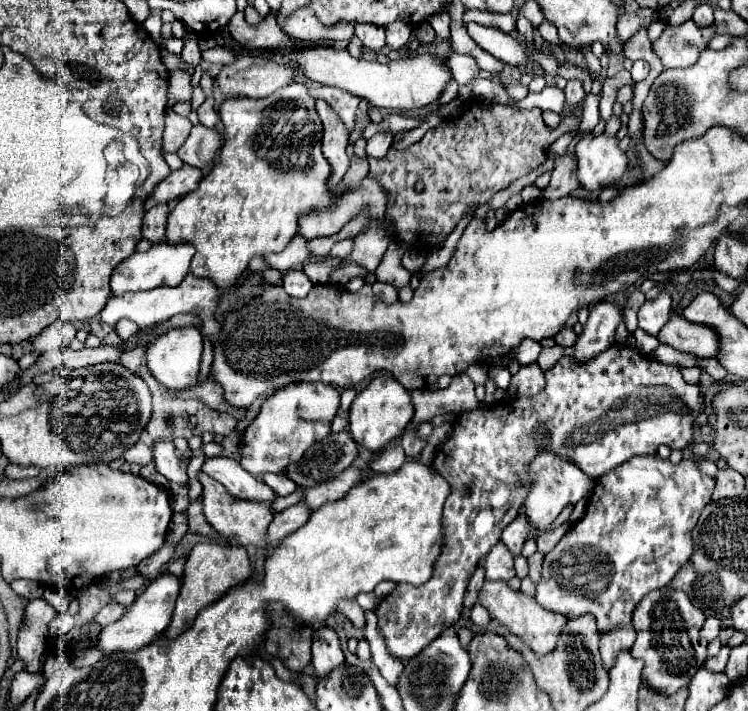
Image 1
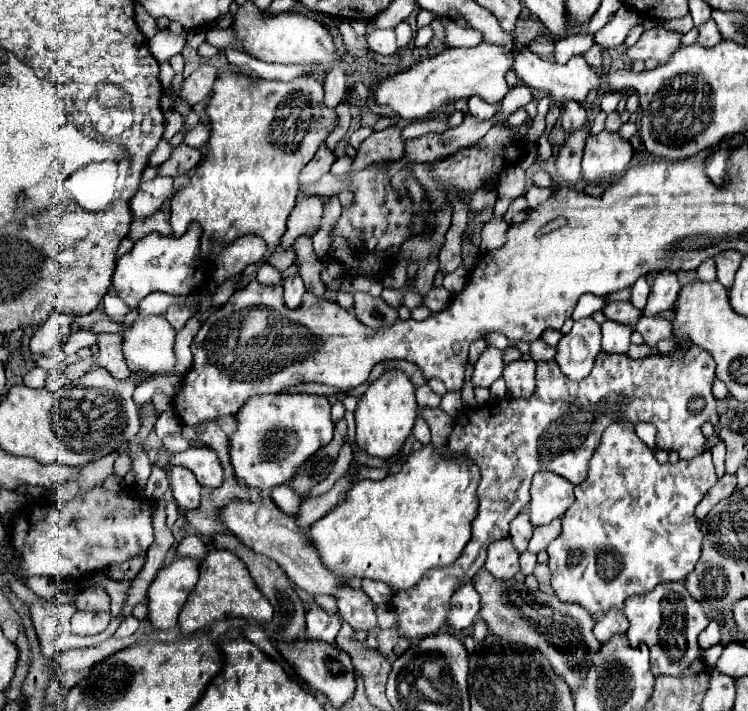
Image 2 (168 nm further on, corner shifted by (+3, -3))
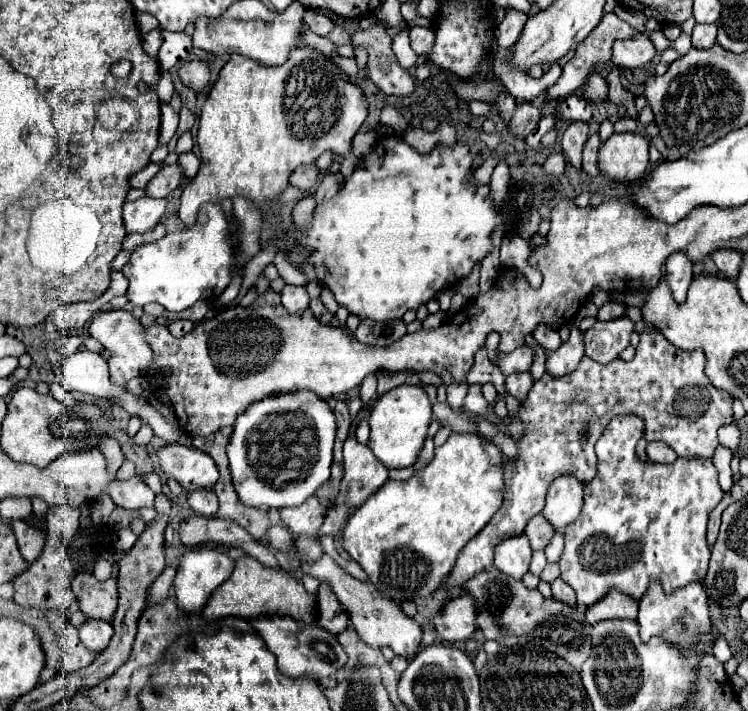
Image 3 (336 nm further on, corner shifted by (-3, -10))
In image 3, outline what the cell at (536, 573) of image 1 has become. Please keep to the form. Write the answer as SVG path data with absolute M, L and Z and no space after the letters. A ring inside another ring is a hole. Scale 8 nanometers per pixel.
M562 579L552 581L552 593L554 593L554 599L558 599L558 601L564 601L564 603L568 603L568 605L572 605L572 607L578 605L572 587L566 585Z

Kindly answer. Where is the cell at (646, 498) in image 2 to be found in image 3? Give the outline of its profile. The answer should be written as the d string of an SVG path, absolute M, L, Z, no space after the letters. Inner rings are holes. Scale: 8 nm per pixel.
M618 415L616 419L612 419L608 423L608 427L604 429L602 437L596 443L596 455L598 455L598 473L596 477L584 487L584 507L578 515L578 519L574 523L570 523L566 527L566 549L564 555L560 559L560 571L562 571L562 579L576 591L578 597L578 605L582 605L584 609L594 605L598 599L602 599L610 589L620 589L628 595L632 595L634 599L640 599L644 595L644 591L648 589L648 583L652 579L658 579L664 587L664 591L676 591L680 587L686 587L692 581L702 581L708 573L708 561L710 561L710 553L708 553L708 545L706 545L706 523L708 523L708 515L710 511L720 503L722 499L722 489L718 485L718 475L716 475L716 467L712 465L710 459L676 459L674 463L668 465L660 465L660 463L642 463L636 455L636 443L642 437L642 427L644 421L636 415Z

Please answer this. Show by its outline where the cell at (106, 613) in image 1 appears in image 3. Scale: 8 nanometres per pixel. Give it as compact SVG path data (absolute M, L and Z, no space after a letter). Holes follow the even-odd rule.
M88 619L80 627L80 641L84 643L86 649L90 649L94 653L100 653L100 651L104 651L108 647L112 633L114 633L112 623L98 621L98 619Z

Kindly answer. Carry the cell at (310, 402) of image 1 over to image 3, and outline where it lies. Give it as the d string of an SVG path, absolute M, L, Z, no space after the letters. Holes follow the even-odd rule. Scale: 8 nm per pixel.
M300 391L300 395L270 395L260 403L240 413L234 423L234 433L228 443L228 459L234 489L246 507L292 507L302 505L316 489L328 481L332 447L336 435L336 419L330 405L312 395L312 391Z

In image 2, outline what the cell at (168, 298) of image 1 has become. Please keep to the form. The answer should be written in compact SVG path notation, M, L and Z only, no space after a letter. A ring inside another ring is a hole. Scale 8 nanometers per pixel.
M108 294L104 298L104 312L110 320L114 322L124 322L126 316L132 312L126 304L122 304L122 300L116 296L116 294Z

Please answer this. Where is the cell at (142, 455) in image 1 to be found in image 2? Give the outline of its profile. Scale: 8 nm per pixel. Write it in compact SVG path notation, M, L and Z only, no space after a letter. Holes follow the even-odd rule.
M122 450L122 452L118 454L116 462L114 462L114 472L122 478L122 476L128 474L130 468L132 468L132 456L130 456L126 450Z

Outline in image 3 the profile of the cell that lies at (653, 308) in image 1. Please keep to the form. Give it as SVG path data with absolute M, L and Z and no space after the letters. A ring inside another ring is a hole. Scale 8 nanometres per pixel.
M684 251L670 255L666 259L666 283L672 289L672 295L678 303L684 303L686 291L692 281L692 261Z

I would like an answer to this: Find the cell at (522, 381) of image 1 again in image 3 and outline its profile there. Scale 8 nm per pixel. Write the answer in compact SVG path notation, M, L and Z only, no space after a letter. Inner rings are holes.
M528 371L526 373L516 373L516 375L508 375L506 383L504 383L504 389L508 391L508 395L516 397L518 401L524 401L528 391L532 389L532 375Z

